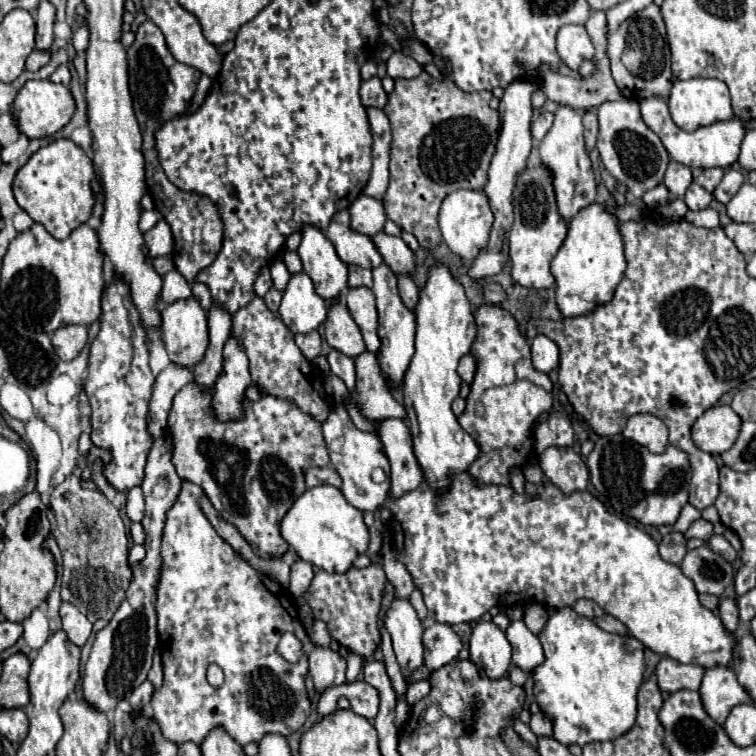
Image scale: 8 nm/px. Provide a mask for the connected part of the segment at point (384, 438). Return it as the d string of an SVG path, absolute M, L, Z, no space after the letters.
M401 418L383 420L379 424L379 438L391 462L389 496L395 500L423 482L421 468L413 456L413 442L411 442L409 426L405 420Z

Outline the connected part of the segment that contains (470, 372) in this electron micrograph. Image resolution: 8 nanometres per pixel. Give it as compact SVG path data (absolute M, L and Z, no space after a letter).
M465 354L459 362L459 376L463 378L465 384L473 384L473 376L477 370L477 360L473 354Z

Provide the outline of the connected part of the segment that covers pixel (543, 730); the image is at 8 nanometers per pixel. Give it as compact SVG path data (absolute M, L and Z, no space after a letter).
M539 712L539 714L533 714L533 716L531 716L529 728L535 732L535 736L553 738L553 724L551 724L551 720L549 720L547 716L543 716L541 712Z

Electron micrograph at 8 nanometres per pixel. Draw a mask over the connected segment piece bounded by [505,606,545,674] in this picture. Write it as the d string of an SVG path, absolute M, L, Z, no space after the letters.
M519 606L509 608L507 616L511 618L511 626L505 630L507 640L513 646L511 664L521 668L525 674L531 674L537 666L541 666L545 662L543 646L541 646L539 638L525 626L523 610Z

